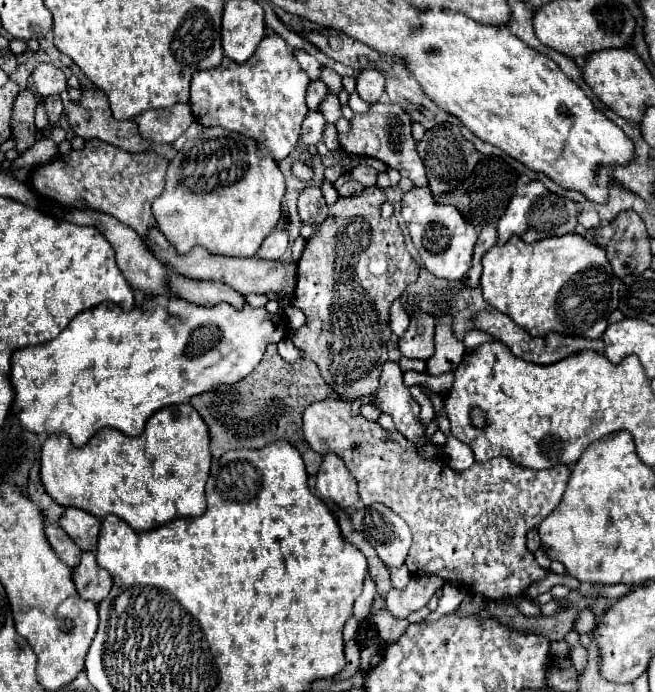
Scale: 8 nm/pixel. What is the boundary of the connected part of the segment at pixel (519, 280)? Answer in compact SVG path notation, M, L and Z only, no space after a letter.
M578 233L524 243L512 237L504 245L494 245L482 259L484 299L500 313L512 317L516 325L528 329L532 337L546 337L550 331L600 339L608 327L608 315L618 309L620 279L612 273L604 249L586 241Z

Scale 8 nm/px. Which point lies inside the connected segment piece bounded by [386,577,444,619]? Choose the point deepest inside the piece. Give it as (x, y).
(400, 602)

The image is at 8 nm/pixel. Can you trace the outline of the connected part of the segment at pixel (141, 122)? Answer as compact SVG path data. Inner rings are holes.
M174 105L172 109L142 113L140 117L134 117L134 123L144 139L154 143L172 143L194 123L194 117L188 105Z

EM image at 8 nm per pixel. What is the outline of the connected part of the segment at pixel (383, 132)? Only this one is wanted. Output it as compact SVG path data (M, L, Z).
M374 103L366 115L356 115L352 119L352 131L346 135L340 135L340 143L346 153L358 155L358 157L380 159L388 167L400 171L402 177L410 177L416 187L428 187L426 169L422 165L422 159L416 153L416 143L412 139L410 127L412 127L410 117L404 109L400 109L400 105Z

